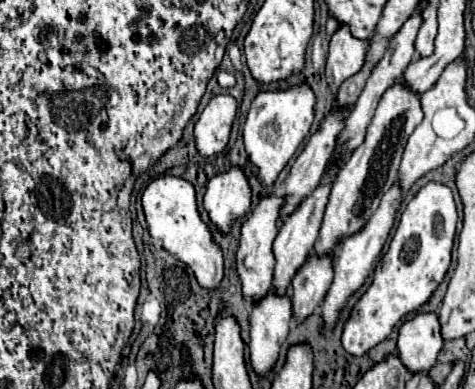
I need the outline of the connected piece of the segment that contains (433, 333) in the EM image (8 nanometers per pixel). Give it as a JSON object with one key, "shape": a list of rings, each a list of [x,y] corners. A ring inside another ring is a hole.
{"shape":[[[418,313],[406,319],[398,335],[398,355],[408,371],[430,371],[442,349],[442,329],[438,313]]]}

